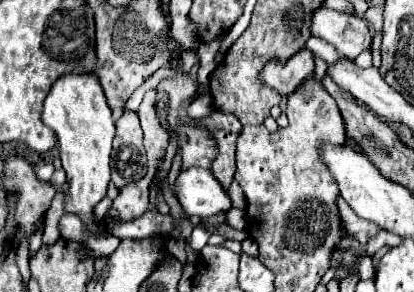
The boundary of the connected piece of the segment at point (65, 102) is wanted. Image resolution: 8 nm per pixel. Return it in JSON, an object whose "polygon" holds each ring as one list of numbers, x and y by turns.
{"polygon":[[67,75,67,77,61,77,53,89,49,91,47,99,45,99,45,109,43,109,43,123,47,127,51,127,59,139,59,149,61,149,61,161,63,161,63,169,65,169,65,175,67,175,67,185,69,189,65,189,65,213,73,213,77,215,83,225,85,225,85,233,83,233,83,239,79,241,79,247,81,247,81,253,79,257,83,259,99,259,99,257,107,257,111,255,117,245,119,245,119,239,113,237,109,233,109,229,95,219,95,205,107,195,107,185,111,181,109,177,109,153,111,153,111,141,115,137,115,125,113,125,113,119,111,119,111,109,107,105,107,99,103,95,103,89,99,85,99,81,93,77,93,75]]}

